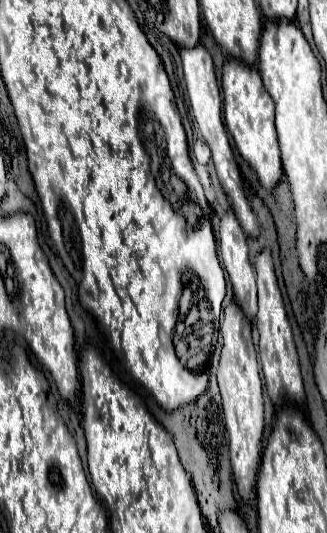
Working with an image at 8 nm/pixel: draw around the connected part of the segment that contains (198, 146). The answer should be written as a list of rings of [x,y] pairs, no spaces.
[[[196,140],[196,144],[194,144],[194,156],[196,156],[196,160],[200,164],[206,166],[210,162],[210,158],[212,158],[212,152],[210,152],[210,148],[202,140]]]

